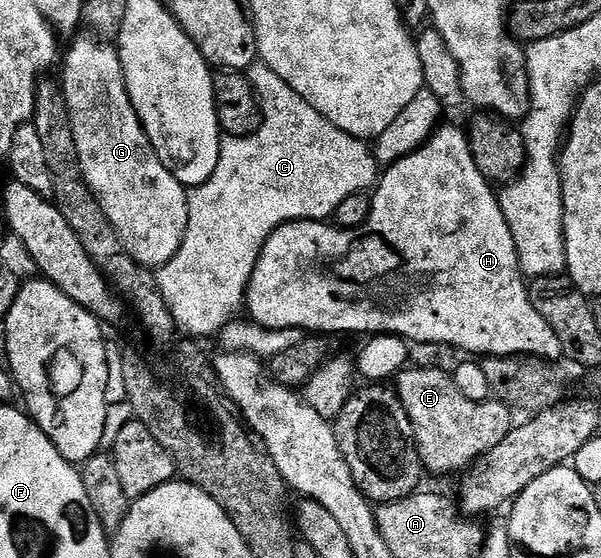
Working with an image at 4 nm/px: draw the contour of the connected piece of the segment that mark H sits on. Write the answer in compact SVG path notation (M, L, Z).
M445 124L437 127L419 148L390 165L380 175L373 189L375 197L371 200L371 209L367 212L367 225L364 228L347 228L342 232L339 228L330 228L330 223L318 220L294 220L288 224L282 224L265 242L265 246L261 250L261 258L257 258L257 266L253 270L251 281L247 287L246 315L260 327L272 328L274 331L301 328L307 334L383 333L400 336L406 341L414 343L445 343L458 349L460 353L470 354L475 358L540 356L542 360L560 359L563 356L563 347L553 326L549 326L549 322L545 322L545 318L541 318L541 314L537 314L537 310L533 306L528 281L519 268L517 246L513 242L509 222L505 222L505 214L499 205L496 189L490 181L482 176L481 171L477 170L477 163L470 152L468 133L463 128L461 130L454 128L451 124Z

